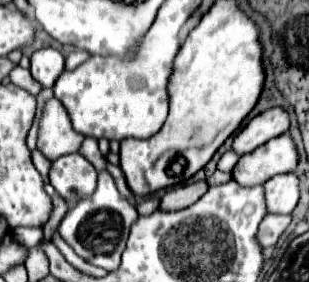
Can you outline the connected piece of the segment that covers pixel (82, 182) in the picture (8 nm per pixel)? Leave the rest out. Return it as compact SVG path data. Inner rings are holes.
M64 154L50 166L50 184L68 206L74 206L80 198L94 192L96 170L82 154Z

